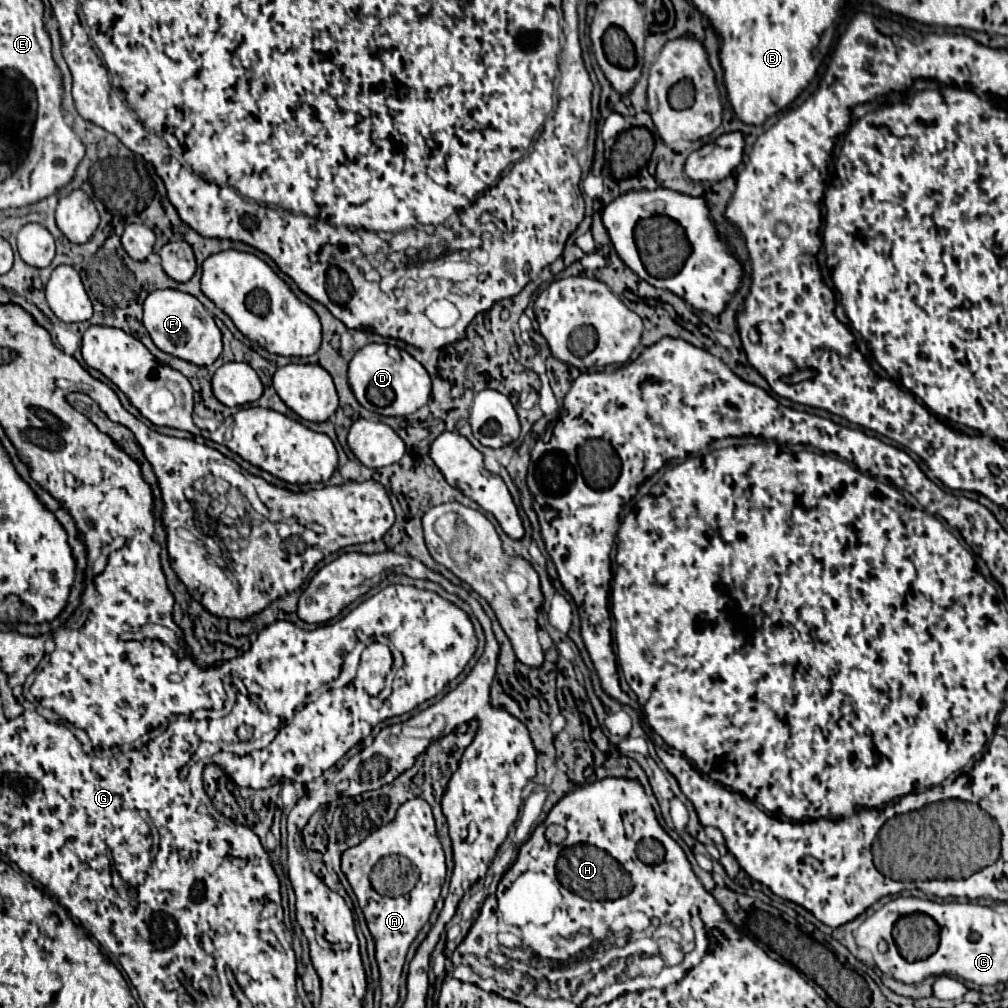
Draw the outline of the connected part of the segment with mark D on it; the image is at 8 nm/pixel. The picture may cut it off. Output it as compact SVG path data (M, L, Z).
M372 343L362 347L350 361L348 381L362 407L386 417L410 415L430 399L430 375L426 369L406 351L400 351L400 357L394 359L388 353L386 343Z

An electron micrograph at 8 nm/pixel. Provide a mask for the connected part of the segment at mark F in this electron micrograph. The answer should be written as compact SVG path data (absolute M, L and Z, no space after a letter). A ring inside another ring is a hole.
M158 289L150 293L144 301L144 327L160 351L198 367L208 367L222 355L222 333L216 327L214 317L188 293L174 289Z

